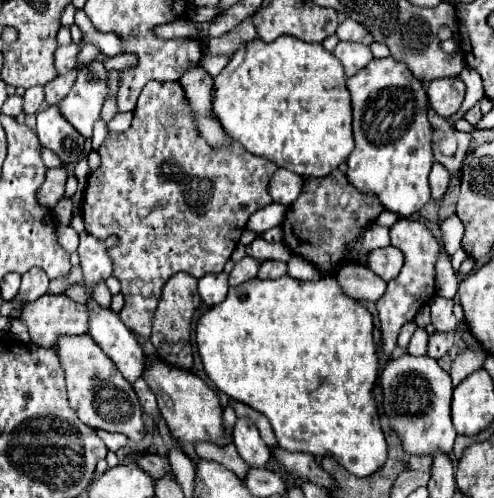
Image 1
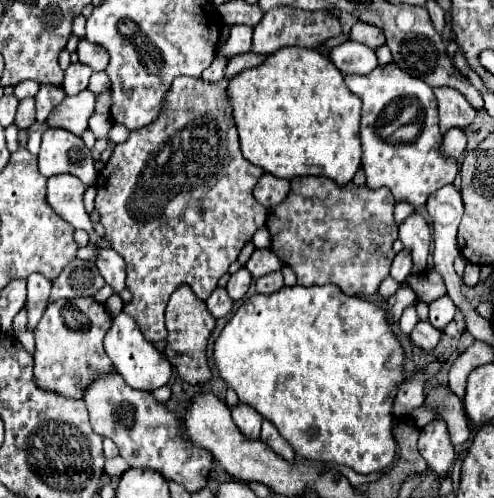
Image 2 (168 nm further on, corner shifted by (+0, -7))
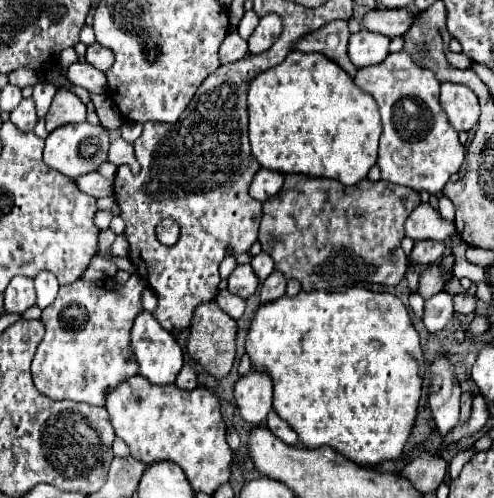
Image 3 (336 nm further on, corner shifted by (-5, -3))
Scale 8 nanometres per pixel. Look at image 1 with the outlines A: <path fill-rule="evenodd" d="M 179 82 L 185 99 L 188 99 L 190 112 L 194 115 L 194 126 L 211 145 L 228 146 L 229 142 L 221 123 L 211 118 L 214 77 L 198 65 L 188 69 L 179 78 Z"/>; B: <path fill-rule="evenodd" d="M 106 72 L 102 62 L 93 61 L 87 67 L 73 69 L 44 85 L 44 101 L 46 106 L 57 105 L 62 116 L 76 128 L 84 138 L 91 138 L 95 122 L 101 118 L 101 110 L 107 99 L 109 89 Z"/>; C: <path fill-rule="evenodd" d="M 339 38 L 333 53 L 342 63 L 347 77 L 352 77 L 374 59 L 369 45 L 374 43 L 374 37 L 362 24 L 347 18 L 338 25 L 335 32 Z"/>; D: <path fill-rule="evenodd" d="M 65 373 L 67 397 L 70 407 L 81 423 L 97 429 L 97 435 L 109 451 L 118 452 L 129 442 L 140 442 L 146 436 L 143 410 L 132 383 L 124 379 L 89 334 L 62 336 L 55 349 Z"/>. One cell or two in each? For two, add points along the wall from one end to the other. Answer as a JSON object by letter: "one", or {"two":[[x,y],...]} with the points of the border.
{"A":"one","B":{"two":[[79,68],[70,89],[57,104]]},"C":{"two":[[339,41],[358,41],[368,45]]},"D":{"two":[[97,429],[123,433],[130,441]]}}

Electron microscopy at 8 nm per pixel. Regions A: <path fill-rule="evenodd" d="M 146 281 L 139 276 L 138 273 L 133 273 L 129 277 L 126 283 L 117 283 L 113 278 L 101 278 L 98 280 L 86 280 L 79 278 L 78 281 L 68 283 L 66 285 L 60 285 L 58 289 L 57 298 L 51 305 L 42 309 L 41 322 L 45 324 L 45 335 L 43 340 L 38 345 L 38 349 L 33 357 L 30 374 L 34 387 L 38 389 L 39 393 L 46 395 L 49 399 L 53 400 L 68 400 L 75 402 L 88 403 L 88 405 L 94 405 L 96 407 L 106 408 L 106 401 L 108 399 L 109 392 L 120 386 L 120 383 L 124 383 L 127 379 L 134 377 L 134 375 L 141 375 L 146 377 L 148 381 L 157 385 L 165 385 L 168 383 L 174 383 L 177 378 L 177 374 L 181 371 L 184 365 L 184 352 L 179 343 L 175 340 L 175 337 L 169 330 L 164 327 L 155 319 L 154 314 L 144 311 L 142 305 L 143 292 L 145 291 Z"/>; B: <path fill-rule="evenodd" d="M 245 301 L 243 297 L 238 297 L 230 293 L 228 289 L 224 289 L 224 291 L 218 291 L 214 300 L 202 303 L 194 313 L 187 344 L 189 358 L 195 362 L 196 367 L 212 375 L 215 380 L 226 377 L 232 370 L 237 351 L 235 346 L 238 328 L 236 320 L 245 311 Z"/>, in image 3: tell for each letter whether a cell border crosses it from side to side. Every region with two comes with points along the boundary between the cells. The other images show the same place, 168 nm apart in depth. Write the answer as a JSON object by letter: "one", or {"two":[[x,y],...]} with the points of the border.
{"A":{"two":[[143,309],[134,319],[129,335],[131,352],[138,365],[139,373]]},"B":{"two":[[214,300],[224,310],[235,320]]}}

